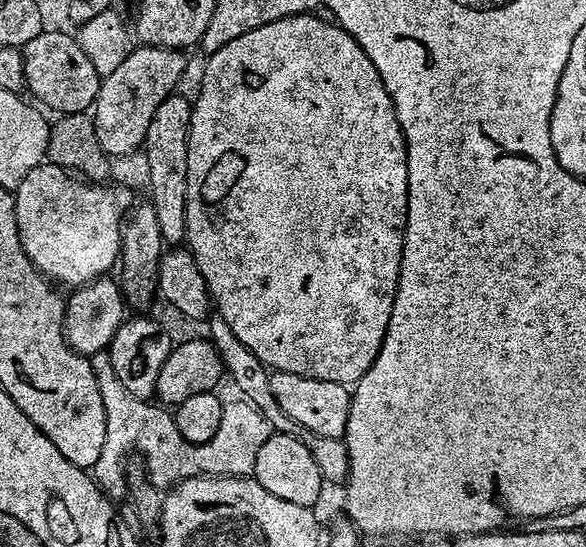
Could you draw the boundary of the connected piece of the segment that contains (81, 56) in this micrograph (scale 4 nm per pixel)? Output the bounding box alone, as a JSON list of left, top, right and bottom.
[21,30,101,114]

